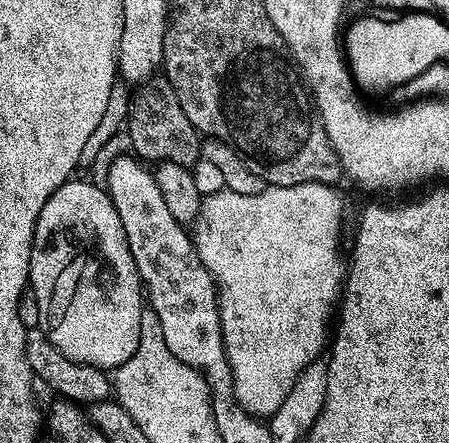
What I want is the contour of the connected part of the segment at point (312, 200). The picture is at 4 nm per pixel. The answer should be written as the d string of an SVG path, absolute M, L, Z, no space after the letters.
M306 182L296 186L267 186L256 194L242 194L224 188L216 194L206 195L199 203L199 214L193 223L193 241L199 258L213 276L219 296L223 347L227 353L227 363L233 376L235 400L241 409L260 420L270 419L281 408L282 402L289 396L295 382L311 364L320 361L320 354L329 342L333 315L340 305L341 295L345 290L345 254L343 258L342 252L339 251L339 233L343 230L343 198L335 189L334 185L325 182Z

